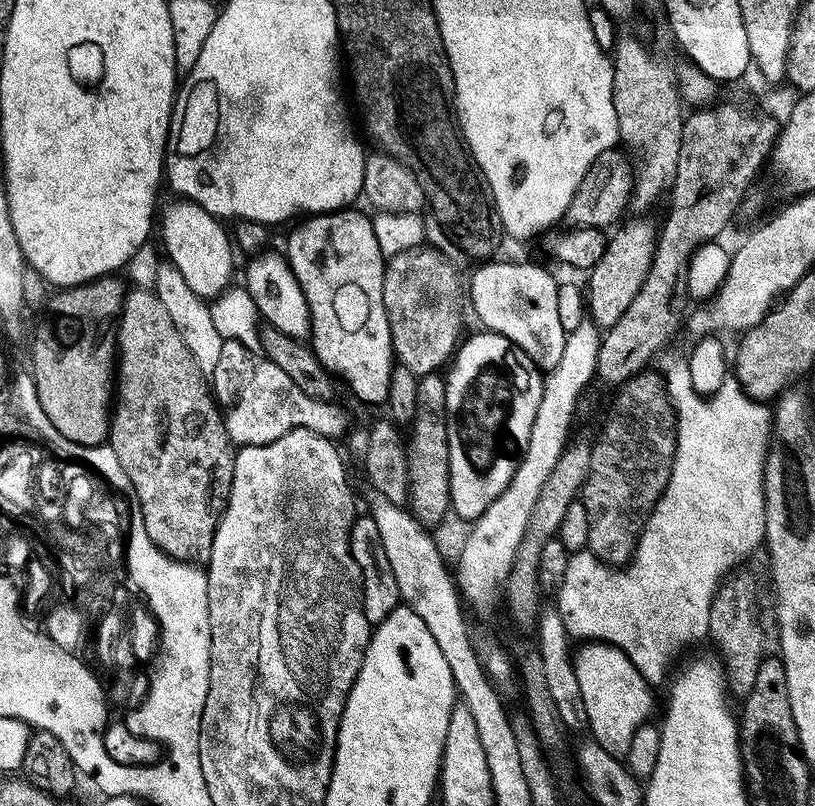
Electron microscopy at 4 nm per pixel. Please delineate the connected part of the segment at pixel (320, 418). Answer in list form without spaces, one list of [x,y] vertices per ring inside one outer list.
[[[265,357],[258,364],[246,394],[224,414],[227,434],[233,445],[269,444],[276,436],[284,436],[295,428],[308,428],[314,434],[337,438],[348,428],[348,416],[331,400],[316,400],[307,395],[289,374]]]

